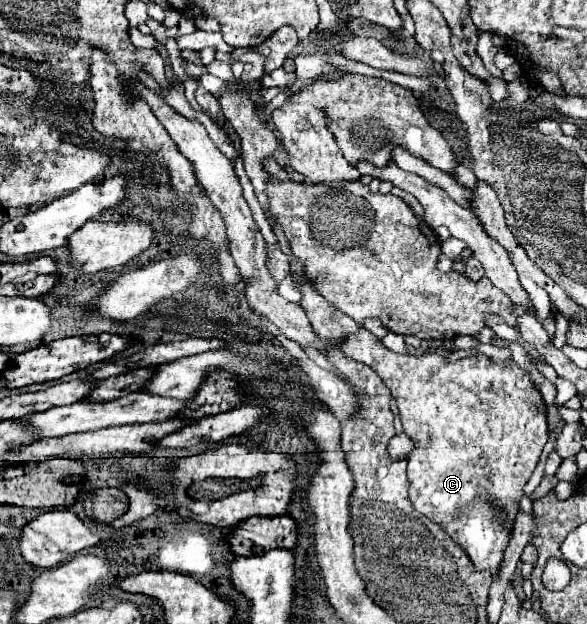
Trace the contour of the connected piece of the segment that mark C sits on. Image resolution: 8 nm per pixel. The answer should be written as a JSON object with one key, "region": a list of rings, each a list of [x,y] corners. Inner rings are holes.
{"region":[[[366,329],[348,337],[342,351],[354,361],[372,367],[396,399],[404,433],[416,443],[416,449],[408,455],[408,499],[414,509],[438,523],[462,545],[476,569],[490,569],[492,577],[496,577],[506,541],[510,539],[510,529],[518,515],[522,487],[536,469],[548,441],[546,405],[530,373],[516,363],[494,363],[486,355],[470,355],[458,361],[446,361],[444,355],[438,353],[424,353],[420,357],[408,353],[398,355],[386,349],[384,343]]]}

